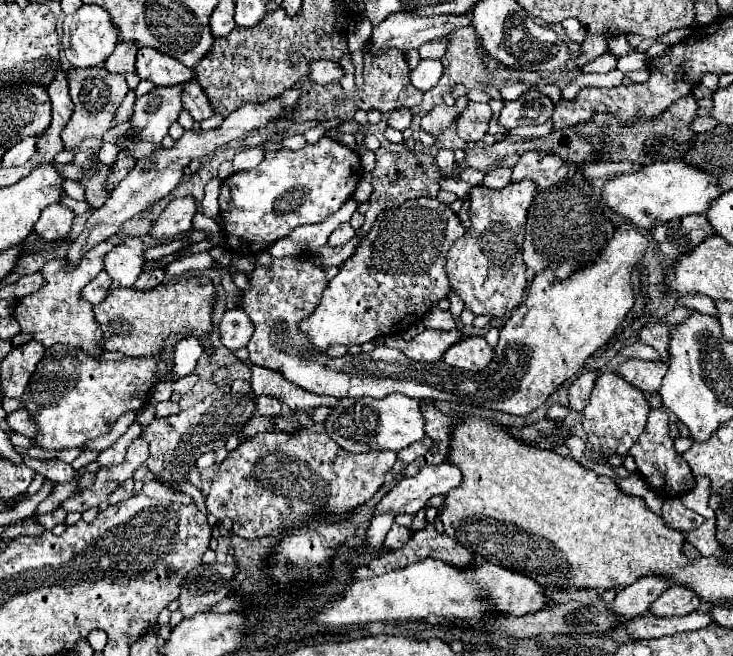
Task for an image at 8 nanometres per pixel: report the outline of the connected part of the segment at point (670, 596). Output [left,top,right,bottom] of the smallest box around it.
[649,586,699,618]

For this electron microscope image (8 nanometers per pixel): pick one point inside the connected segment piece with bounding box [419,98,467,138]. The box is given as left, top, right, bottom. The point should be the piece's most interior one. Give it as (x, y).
(434, 122)

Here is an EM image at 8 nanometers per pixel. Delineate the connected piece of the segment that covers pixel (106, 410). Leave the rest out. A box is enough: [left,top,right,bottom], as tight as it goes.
[21,338,181,452]

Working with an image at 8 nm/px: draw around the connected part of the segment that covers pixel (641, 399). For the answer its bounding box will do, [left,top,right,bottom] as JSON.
[583,372,649,460]

